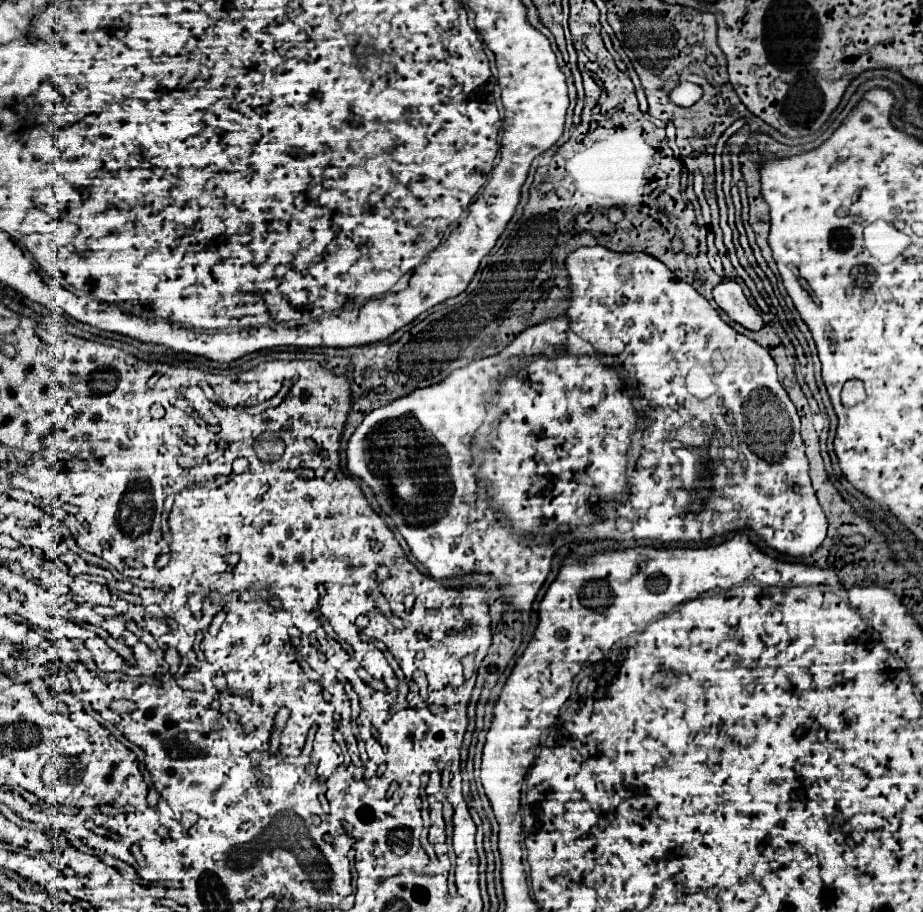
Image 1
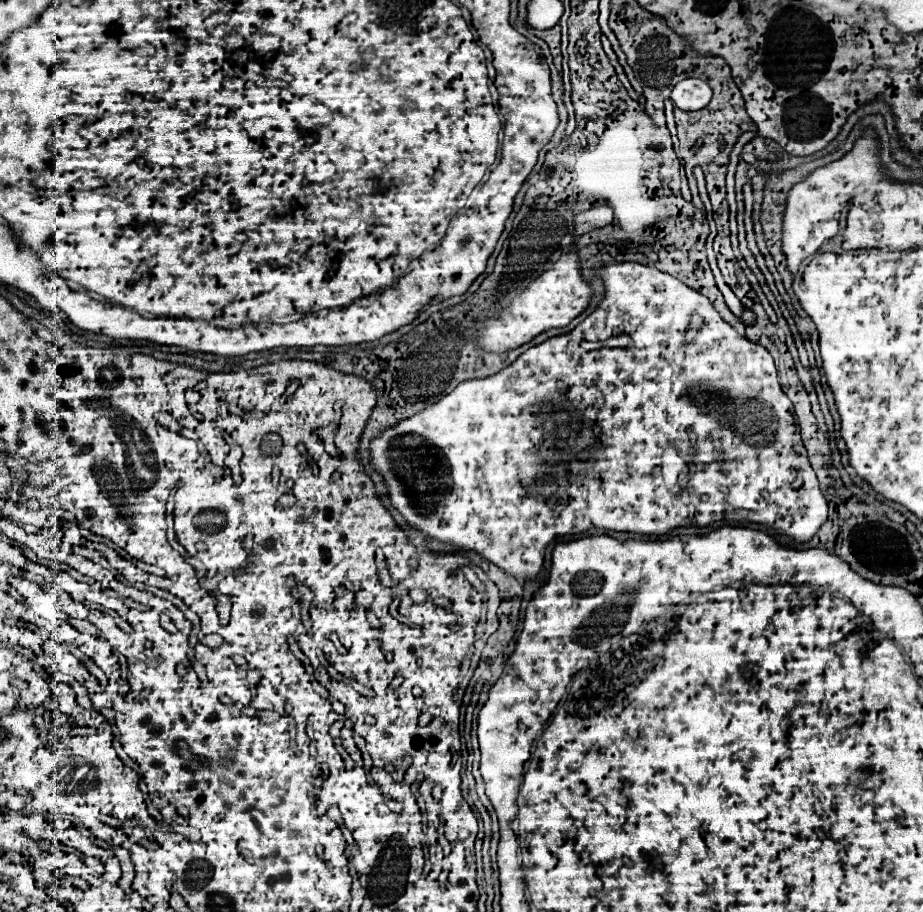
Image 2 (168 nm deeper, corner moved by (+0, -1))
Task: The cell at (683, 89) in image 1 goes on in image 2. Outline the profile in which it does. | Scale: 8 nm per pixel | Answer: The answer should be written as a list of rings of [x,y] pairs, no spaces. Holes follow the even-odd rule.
[[[700,78],[680,80],[674,86],[672,96],[670,96],[674,106],[680,108],[680,110],[700,110],[710,102],[710,98],[712,98],[712,90]]]

